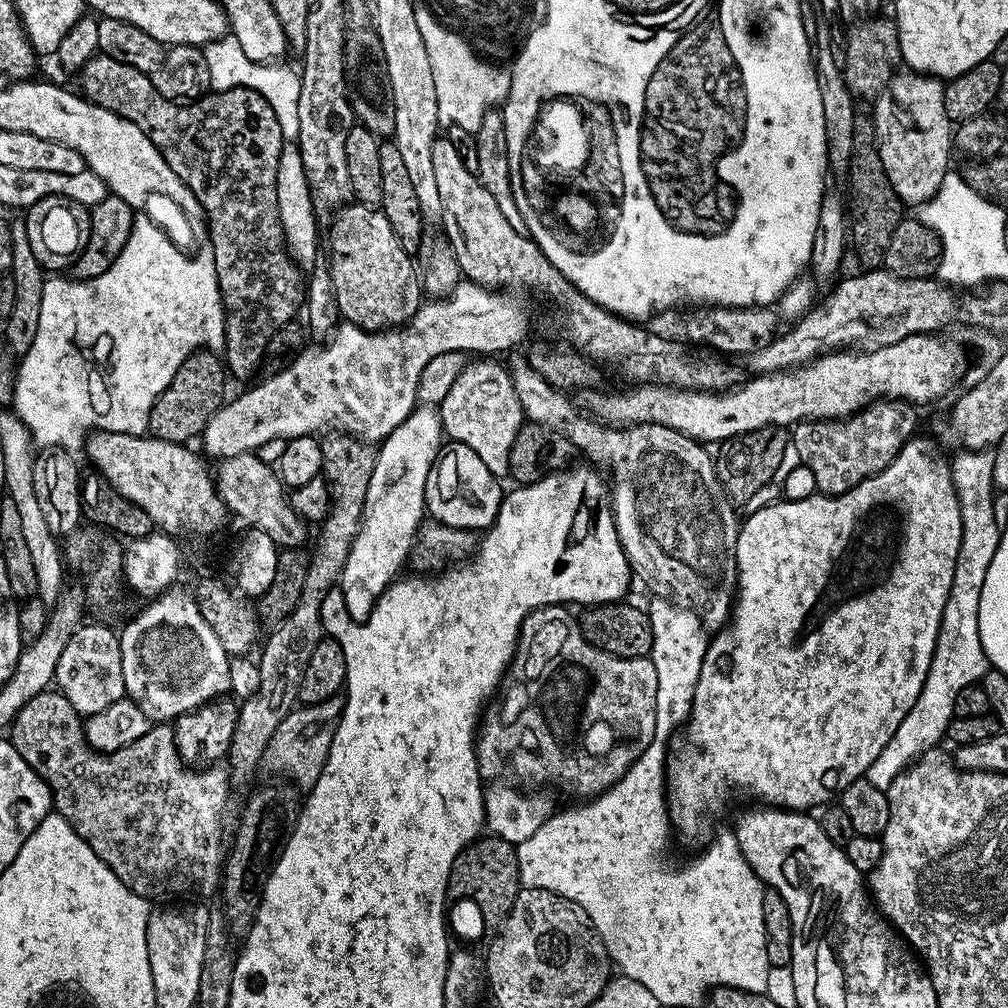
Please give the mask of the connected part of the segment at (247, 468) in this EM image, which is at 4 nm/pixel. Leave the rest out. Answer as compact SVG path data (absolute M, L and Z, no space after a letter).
M256 452L238 454L236 457L226 457L219 461L220 469L214 472L216 490L224 500L224 505L233 517L241 516L245 525L270 534L276 545L284 550L296 550L307 538L305 521L294 511L289 497L286 495L286 485L279 475L264 460L259 460Z

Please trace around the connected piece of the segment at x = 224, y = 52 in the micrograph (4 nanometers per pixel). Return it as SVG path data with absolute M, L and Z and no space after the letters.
M231 34L224 37L222 40L216 40L213 44L203 45L204 57L206 58L206 66L209 67L211 89L213 91L224 91L230 88L249 88L258 94L262 94L262 98L266 98L266 102L270 102L270 106L274 110L274 118L278 118L278 126L282 126L282 134L285 141L295 141L298 134L298 94L300 93L300 78L294 71L291 72L288 68L283 68L280 62L260 63L251 61L246 58L242 47Z

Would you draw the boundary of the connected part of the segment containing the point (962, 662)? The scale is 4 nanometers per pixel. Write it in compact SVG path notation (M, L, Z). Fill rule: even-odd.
M957 451L956 457L951 457L950 463L952 466L952 481L954 482L954 490L958 494L958 506L962 510L962 546L958 550L958 562L954 566L954 580L950 582L950 594L946 598L946 610L942 610L942 626L938 630L938 642L934 646L934 658L930 662L930 670L926 674L926 682L922 686L922 694L918 694L918 702L914 702L914 706L910 706L910 714L906 714L906 718L902 718L902 726L898 726L898 730L894 730L894 738L890 738L890 742L886 742L886 746L882 746L882 754L878 754L878 758L874 758L874 762L870 762L868 767L866 778L870 782L874 782L874 786L887 788L894 782L894 778L898 778L898 774L902 774L907 770L909 764L913 764L916 760L920 759L923 752L928 752L929 749L937 747L945 739L948 731L948 723L955 717L954 712L954 698L961 692L966 686L971 684L979 684L983 681L983 678L990 667L986 654L982 650L982 638L978 634L978 602L982 598L982 582L986 582L986 570L990 570L990 562L994 559L994 550L998 550L998 542L1000 541L1000 529L1002 527L1001 521L996 521L996 495L998 495L996 489L996 483L994 482L994 455L991 451Z

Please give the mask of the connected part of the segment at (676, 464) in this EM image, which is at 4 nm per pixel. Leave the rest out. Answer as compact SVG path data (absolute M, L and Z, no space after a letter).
M518 354L510 363L510 375L512 377L512 385L514 386L514 394L518 394L518 402L520 408L524 412L525 417L531 423L540 424L543 428L547 428L550 432L562 434L570 441L573 449L585 452L589 456L591 463L596 466L605 464L606 467L612 468L612 480L610 476L610 499L612 502L612 515L616 517L616 533L620 539L621 546L624 547L624 553L628 559L631 571L636 572L656 591L655 595L660 598L671 598L675 603L681 606L687 606L697 613L705 625L709 629L716 630L721 627L729 619L730 609L734 604L734 593L738 588L738 573L736 571L736 539L740 533L740 524L738 516L736 520L737 509L724 492L724 487L720 485L720 479L716 477L716 462L711 451L707 452L705 445L699 440L692 440L689 436L684 436L678 430L674 430L670 426L662 426L661 424L629 424L627 426L613 426L610 424L602 424L599 420L585 414L575 403L572 404L567 400L569 398L563 391L556 389L546 380L542 378L542 374L538 374L528 365L525 357Z

